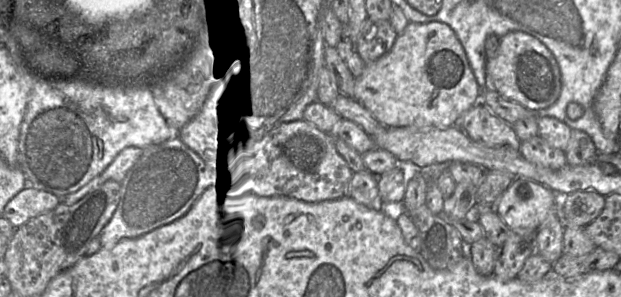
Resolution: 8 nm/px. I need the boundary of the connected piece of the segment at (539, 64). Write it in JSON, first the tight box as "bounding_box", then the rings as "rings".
{"bounding_box":[483,32,561,111],"rings":[[[509,32],[499,38],[494,56],[486,61],[485,72],[486,86],[483,89],[494,89],[503,98],[518,103],[530,111],[550,107],[561,92],[560,71],[552,53],[538,39],[524,32]]]}

